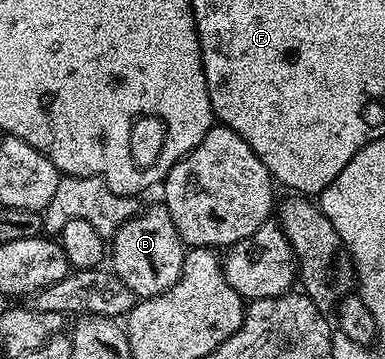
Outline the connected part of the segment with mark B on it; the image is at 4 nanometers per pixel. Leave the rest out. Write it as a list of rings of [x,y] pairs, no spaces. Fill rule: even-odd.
[[[158,203],[151,209],[145,209],[128,219],[114,232],[108,245],[108,261],[112,266],[112,272],[124,279],[124,283],[128,283],[128,287],[138,299],[155,297],[175,285],[182,274],[187,250],[176,231],[176,223],[172,223],[172,215],[168,215],[165,204]]]

